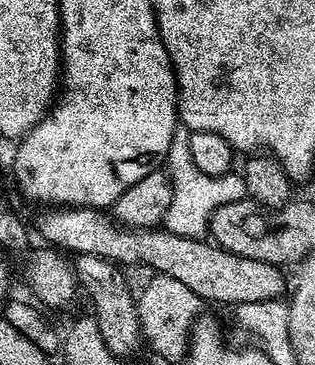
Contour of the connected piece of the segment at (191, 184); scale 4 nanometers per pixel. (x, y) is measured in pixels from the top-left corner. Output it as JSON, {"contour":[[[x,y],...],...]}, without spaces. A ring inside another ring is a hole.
{"contour":[[[185,127],[175,129],[172,143],[164,154],[171,187],[171,199],[166,211],[164,228],[168,233],[201,238],[207,232],[210,217],[216,211],[216,207],[224,207],[224,203],[243,200],[246,197],[246,188],[241,172],[229,171],[212,175],[200,171],[189,154],[190,135],[191,130]]]}

